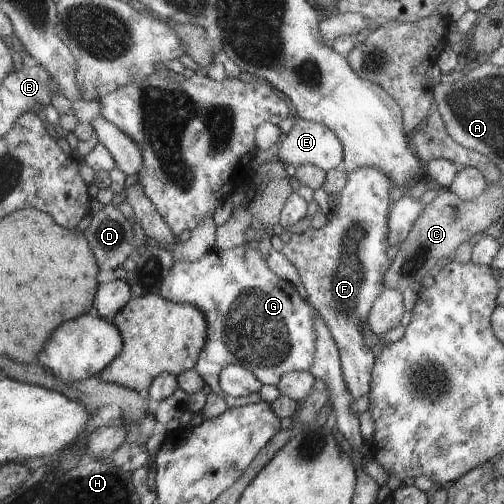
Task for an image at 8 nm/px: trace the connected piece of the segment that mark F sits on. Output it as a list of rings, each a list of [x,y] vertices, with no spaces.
[[[359,166],[345,173],[345,185],[337,195],[337,206],[327,215],[327,222],[321,228],[309,228],[300,234],[292,233],[283,244],[280,252],[295,268],[301,282],[300,293],[312,305],[316,316],[319,316],[331,338],[337,346],[340,371],[347,392],[354,399],[368,394],[370,389],[371,367],[373,354],[363,342],[361,324],[365,324],[368,310],[383,288],[383,274],[389,268],[390,260],[385,256],[387,250],[387,214],[391,201],[387,199],[391,180],[375,166]]]

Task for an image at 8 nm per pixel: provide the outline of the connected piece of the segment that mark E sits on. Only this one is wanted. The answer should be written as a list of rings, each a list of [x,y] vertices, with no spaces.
[[[301,118],[283,134],[276,155],[286,165],[310,164],[323,172],[336,169],[342,156],[342,144],[329,128]]]

